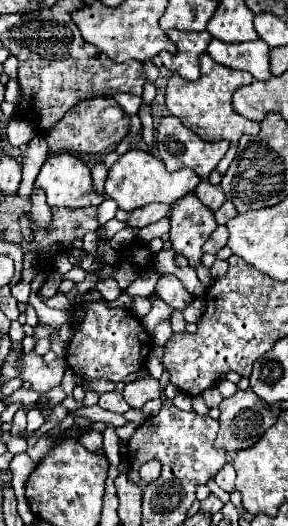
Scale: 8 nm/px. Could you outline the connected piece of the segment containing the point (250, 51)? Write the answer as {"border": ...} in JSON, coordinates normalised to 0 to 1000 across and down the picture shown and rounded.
{"border":[[[736,72],[715,103],[757,122],[868,137],[889,152],[931,152],[944,144],[931,129],[931,95],[931,84],[917,84],[903,72],[875,80],[771,80]]]}

